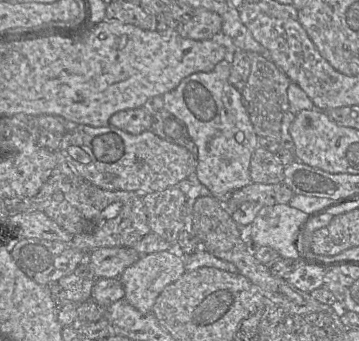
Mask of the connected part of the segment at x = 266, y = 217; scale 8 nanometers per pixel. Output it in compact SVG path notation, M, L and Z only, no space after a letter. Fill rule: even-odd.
M288 204L263 206L252 223L242 228L251 247L268 246L281 257L297 260L300 257L294 239L306 215Z

